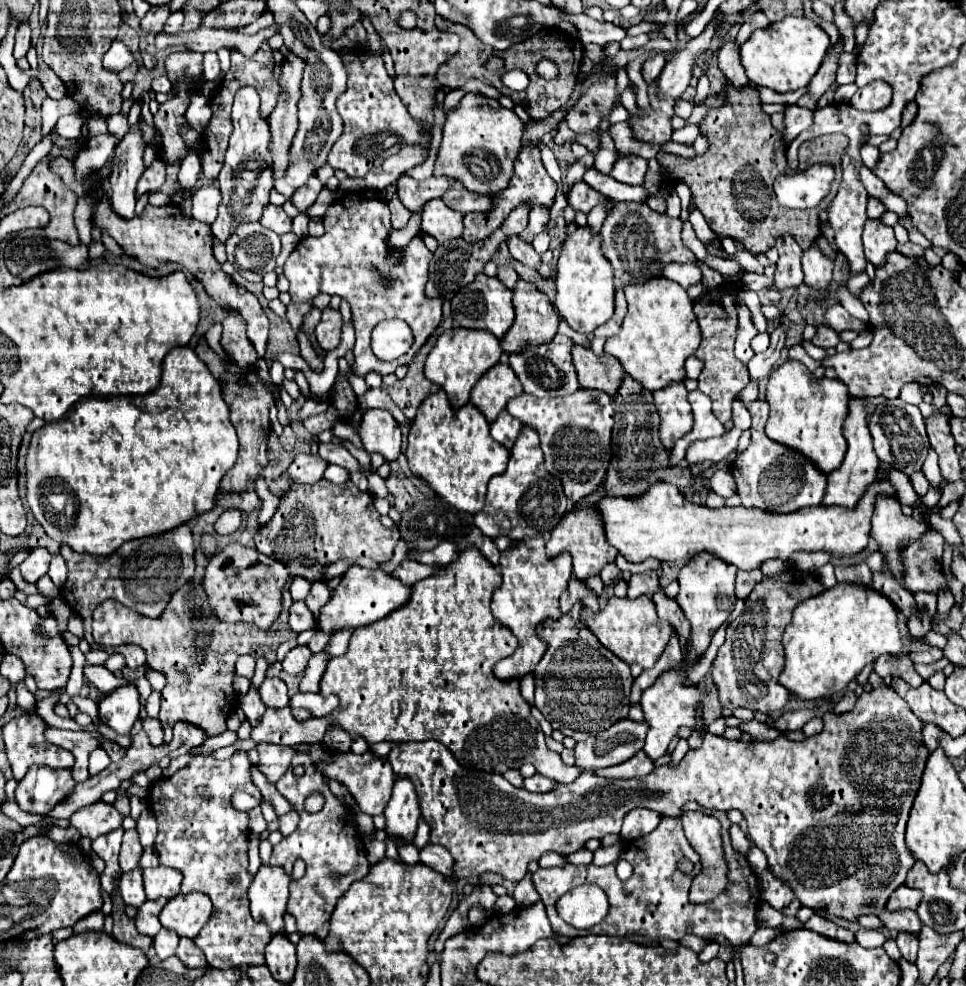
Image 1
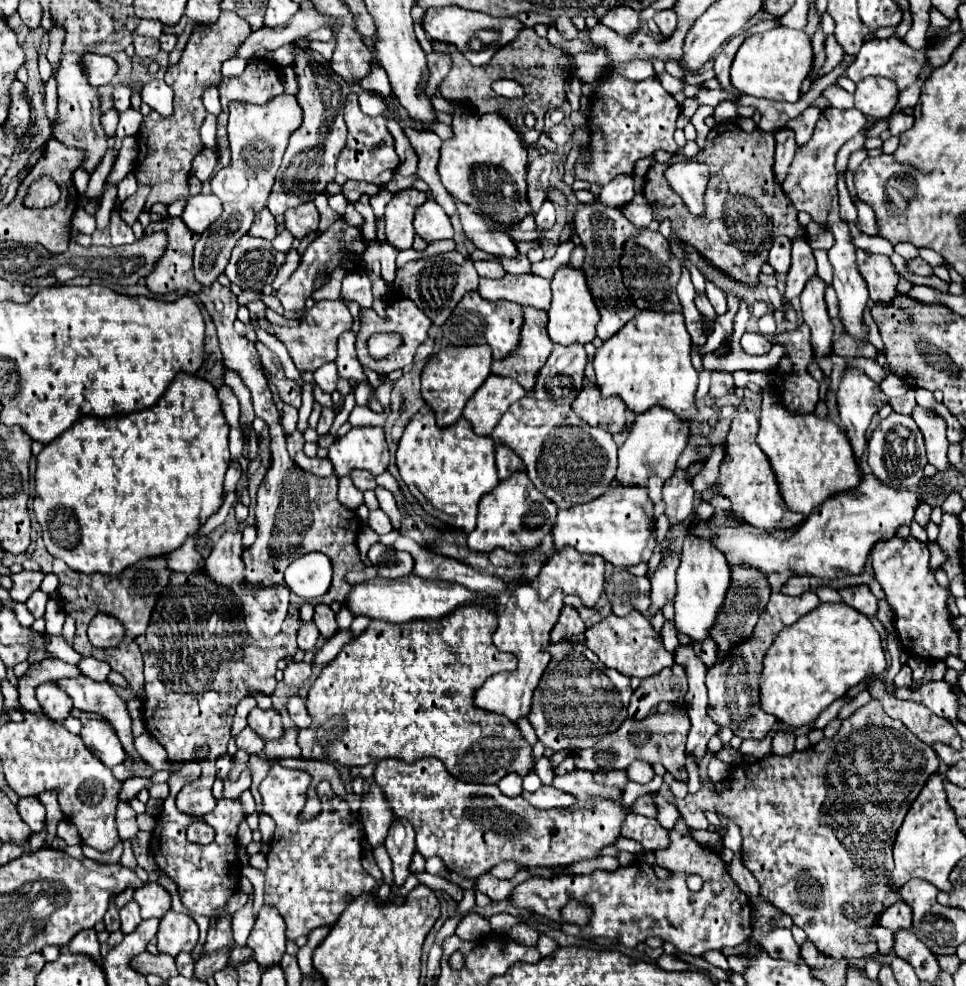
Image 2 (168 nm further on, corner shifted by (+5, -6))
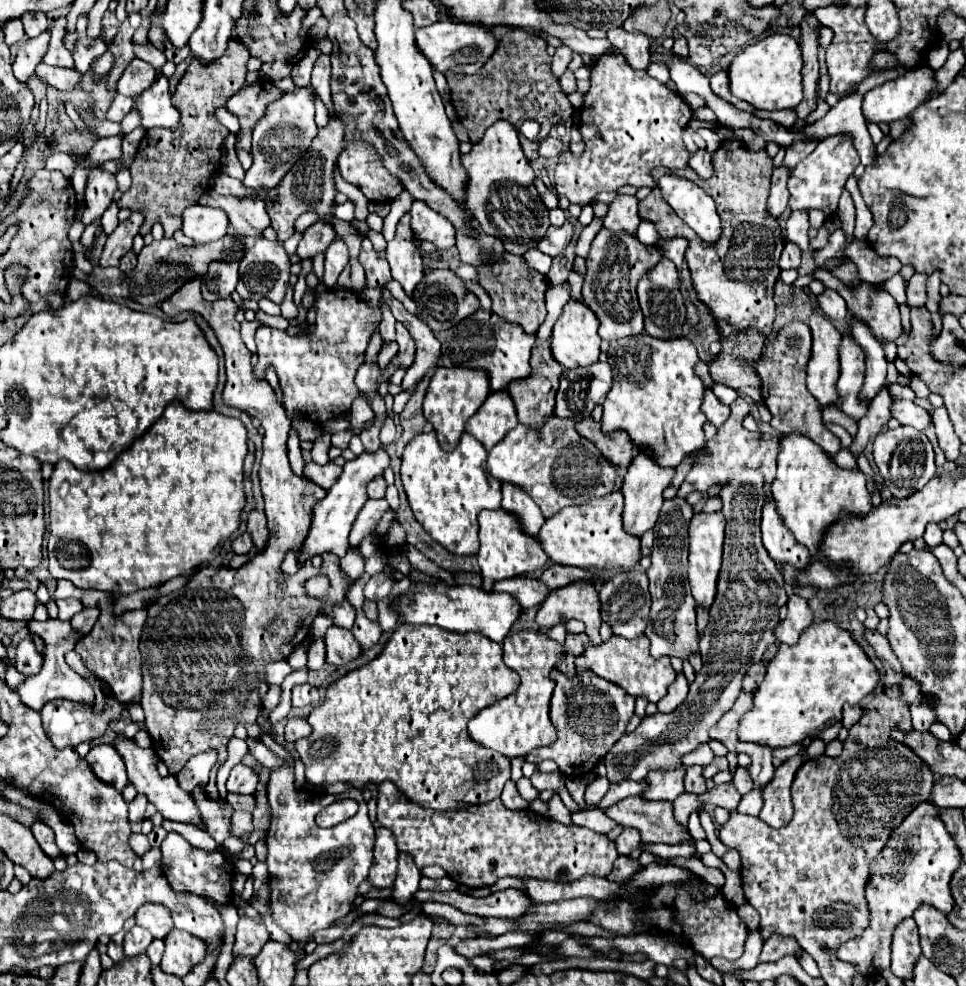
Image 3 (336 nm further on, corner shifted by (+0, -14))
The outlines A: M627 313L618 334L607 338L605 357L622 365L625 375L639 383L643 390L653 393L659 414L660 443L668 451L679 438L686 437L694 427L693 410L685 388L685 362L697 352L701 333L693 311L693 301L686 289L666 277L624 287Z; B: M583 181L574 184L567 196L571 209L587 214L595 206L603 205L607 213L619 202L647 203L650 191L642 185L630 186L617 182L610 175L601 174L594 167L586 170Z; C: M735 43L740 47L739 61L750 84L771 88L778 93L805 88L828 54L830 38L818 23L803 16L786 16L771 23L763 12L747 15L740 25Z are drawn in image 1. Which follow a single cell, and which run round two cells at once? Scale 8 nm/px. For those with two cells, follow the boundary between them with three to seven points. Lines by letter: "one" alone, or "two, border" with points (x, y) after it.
A: two, border (682, 381), (670, 382), (653, 393)
B: two, border (582, 181), (600, 193), (617, 202)
C: two, border (770, 22), (766, 27), (756, 29), (744, 43), (739, 45)

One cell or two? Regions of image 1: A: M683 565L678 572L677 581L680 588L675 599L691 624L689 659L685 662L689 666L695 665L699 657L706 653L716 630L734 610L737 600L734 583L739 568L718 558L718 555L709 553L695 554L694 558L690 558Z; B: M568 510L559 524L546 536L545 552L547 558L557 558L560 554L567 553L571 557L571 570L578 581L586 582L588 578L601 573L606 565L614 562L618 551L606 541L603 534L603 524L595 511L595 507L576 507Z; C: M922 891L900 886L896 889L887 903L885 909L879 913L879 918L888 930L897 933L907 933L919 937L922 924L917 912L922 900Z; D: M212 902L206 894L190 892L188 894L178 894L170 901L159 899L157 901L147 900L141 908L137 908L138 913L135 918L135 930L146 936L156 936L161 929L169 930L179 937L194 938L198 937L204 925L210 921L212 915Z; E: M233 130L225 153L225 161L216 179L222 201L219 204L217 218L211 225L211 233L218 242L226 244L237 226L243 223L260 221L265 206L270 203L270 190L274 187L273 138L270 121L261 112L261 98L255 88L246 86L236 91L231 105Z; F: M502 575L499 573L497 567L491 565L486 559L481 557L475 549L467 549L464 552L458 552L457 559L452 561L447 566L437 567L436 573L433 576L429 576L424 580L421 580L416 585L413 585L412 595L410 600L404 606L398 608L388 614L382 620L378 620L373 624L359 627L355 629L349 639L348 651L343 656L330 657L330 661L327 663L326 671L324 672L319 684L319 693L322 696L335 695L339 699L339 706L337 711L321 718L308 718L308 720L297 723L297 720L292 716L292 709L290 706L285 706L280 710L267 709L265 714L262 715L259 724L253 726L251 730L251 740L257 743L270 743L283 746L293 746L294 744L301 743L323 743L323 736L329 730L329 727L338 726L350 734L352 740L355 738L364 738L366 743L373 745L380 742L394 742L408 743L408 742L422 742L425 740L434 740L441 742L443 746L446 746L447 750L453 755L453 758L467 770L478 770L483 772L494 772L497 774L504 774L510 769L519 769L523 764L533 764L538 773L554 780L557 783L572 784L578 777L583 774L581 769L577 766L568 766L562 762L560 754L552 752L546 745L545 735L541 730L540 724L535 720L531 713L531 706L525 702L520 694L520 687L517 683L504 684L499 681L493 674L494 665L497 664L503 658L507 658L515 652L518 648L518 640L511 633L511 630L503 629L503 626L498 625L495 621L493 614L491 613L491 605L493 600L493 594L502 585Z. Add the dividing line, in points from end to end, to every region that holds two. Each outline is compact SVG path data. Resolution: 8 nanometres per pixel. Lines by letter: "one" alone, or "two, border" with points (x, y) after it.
A: one
B: one
C: two, border (885, 909), (892, 911), (912, 909), (914, 911)
D: two, border (167, 901), (158, 916), (159, 923), (163, 928)
E: one
F: one

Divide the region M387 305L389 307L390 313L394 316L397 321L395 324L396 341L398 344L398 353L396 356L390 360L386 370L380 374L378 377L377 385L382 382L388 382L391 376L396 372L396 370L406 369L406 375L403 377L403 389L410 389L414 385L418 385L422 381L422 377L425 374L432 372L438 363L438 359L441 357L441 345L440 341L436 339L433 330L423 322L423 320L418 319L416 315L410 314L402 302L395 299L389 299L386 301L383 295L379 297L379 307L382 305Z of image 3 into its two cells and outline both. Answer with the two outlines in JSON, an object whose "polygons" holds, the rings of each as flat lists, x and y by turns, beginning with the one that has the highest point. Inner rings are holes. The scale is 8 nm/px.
{"polygons":[[[383,295,379,297,379,307,382,305,389,307,390,313,395,320,406,326,407,331,410,332,412,340,415,345,415,356,413,364,406,369,406,375,403,377,403,389,410,389,414,385,418,385,422,381,425,374,432,372,441,357,440,341,436,339,433,330,418,319,416,315,410,314,402,302,395,299,386,301]],[[400,322,395,324,396,341,398,344,398,353,390,360,386,370,378,377,377,385,382,382,388,382,396,370,407,369,413,364,415,356,415,345,410,332,406,326]]]}

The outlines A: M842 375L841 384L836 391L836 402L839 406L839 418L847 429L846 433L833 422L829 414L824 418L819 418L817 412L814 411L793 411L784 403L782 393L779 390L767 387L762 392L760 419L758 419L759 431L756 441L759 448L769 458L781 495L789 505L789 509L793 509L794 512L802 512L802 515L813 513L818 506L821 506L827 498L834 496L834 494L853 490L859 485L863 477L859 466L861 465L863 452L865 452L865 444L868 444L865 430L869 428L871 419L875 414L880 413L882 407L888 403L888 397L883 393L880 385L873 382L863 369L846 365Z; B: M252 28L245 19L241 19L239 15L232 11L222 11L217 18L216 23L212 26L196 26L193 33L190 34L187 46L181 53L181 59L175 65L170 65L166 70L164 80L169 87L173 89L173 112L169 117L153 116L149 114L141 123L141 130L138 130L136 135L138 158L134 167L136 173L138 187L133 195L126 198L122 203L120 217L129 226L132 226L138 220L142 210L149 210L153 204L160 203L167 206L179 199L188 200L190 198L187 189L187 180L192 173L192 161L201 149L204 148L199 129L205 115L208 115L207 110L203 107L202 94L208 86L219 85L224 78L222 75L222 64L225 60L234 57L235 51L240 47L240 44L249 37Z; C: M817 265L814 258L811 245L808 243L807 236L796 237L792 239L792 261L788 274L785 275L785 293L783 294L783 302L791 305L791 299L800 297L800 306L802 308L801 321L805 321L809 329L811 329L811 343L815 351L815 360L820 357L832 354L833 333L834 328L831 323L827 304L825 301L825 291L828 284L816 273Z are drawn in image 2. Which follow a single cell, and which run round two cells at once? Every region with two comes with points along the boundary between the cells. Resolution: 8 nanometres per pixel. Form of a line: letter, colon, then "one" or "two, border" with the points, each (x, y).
A: two, border (846, 433), (846, 438), (858, 466)
B: two, border (138, 185), (147, 184), (150, 188), (144, 204), (146, 208)
C: two, border (816, 273), (804, 284), (800, 296)

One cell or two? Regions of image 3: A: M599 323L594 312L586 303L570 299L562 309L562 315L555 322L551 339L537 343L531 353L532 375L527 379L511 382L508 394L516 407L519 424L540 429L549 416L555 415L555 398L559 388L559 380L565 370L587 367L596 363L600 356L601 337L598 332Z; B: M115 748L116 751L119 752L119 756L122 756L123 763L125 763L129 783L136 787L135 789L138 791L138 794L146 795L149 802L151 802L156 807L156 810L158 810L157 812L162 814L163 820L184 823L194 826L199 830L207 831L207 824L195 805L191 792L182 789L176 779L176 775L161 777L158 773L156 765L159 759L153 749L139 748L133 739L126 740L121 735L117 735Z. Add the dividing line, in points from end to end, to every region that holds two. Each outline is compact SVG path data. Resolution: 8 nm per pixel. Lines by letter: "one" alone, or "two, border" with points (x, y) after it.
A: two, border (549, 341), (551, 356), (565, 369)
B: one

